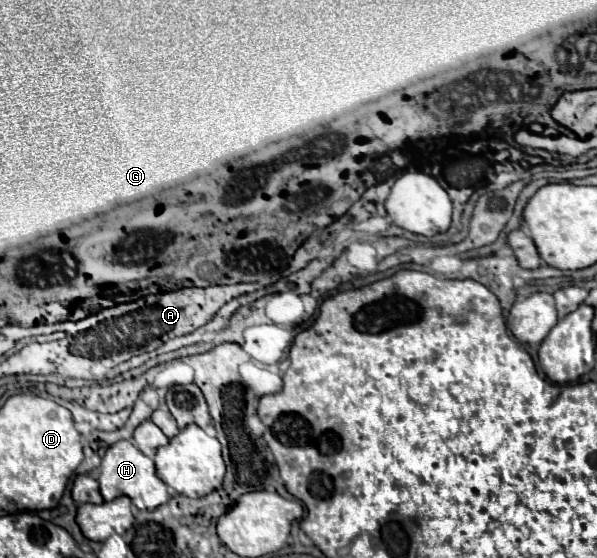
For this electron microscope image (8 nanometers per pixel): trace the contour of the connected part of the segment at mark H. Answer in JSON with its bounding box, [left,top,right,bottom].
[98,440,170,510]

